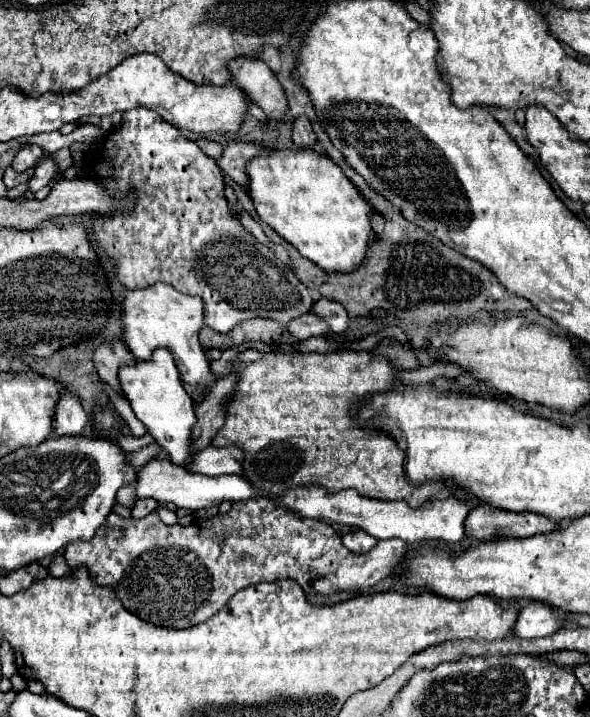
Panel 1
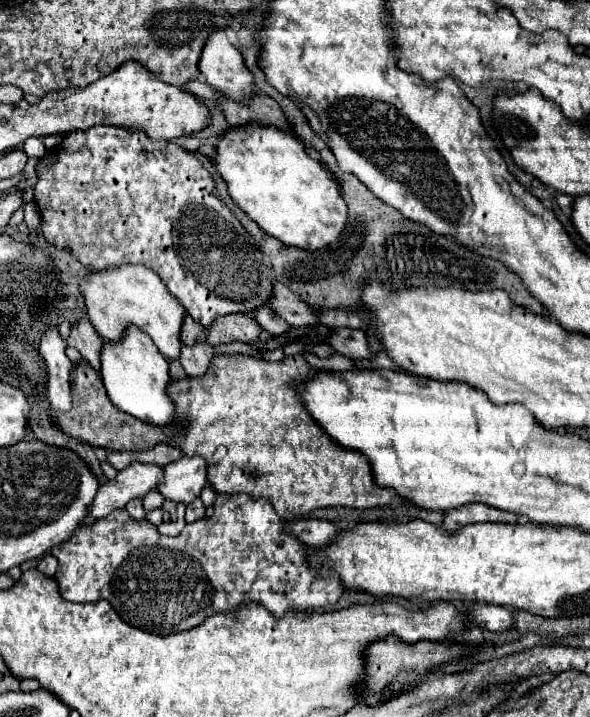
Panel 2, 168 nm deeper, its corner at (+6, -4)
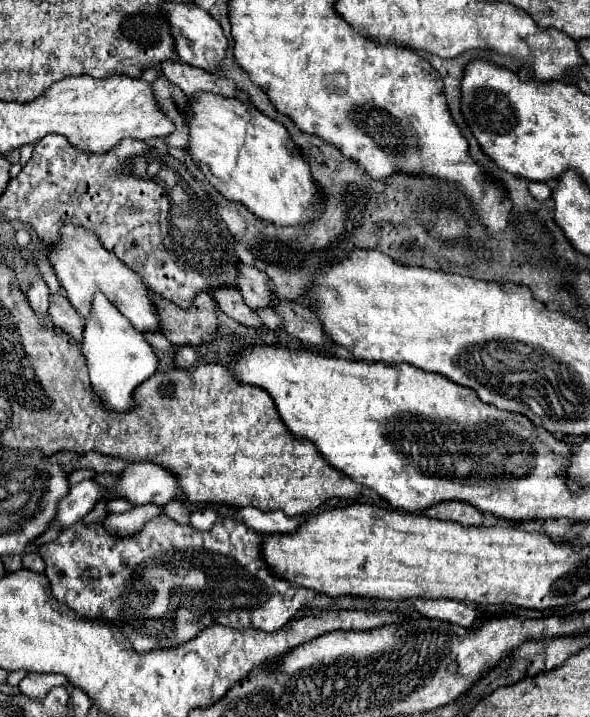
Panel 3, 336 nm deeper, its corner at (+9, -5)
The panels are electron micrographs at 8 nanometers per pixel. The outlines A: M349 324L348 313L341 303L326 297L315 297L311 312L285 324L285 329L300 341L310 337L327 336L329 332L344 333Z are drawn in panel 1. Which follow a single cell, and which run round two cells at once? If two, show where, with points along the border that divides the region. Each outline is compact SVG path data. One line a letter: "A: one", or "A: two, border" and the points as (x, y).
A: two, border (310, 312), (318, 316), (330, 331)

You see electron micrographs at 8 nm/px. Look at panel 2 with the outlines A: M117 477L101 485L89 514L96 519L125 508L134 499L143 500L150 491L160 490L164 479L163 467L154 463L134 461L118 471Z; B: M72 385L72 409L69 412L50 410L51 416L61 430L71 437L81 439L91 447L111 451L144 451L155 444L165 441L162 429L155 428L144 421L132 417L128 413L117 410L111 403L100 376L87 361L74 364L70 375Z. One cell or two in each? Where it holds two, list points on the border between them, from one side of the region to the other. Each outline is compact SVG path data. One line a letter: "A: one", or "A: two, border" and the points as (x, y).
A: one
B: one

